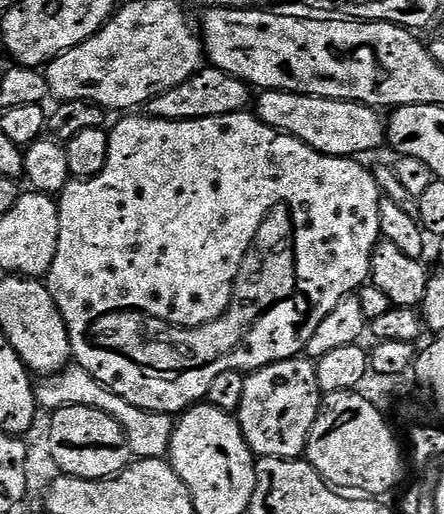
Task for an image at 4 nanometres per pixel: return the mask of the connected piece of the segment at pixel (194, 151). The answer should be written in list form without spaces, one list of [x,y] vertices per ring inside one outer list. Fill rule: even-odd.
[[[246,111],[246,112],[244,112],[244,113],[232,113],[232,114],[231,114],[231,115],[219,115],[219,116],[218,116],[218,117],[212,117],[212,118],[211,118],[211,119],[195,119],[195,120],[194,120],[194,121],[168,121],[168,120],[167,120],[167,119],[159,119],[159,118],[158,118],[158,117],[151,117],[151,116],[148,116],[148,115],[142,115],[142,117],[133,117],[133,116],[137,116],[137,115],[125,115],[125,116],[122,116],[122,117],[125,117],[125,118],[123,118],[123,119],[122,119],[122,121],[121,121],[121,122],[119,122],[119,123],[118,123],[118,125],[117,125],[117,126],[115,126],[115,127],[114,127],[114,129],[112,129],[112,128],[110,128],[110,129],[109,129],[109,130],[108,130],[108,135],[109,135],[109,146],[108,146],[108,147],[107,147],[107,163],[106,163],[106,164],[105,164],[105,166],[104,166],[104,167],[103,167],[103,171],[99,171],[99,175],[95,175],[95,176],[94,176],[94,177],[88,177],[88,178],[87,178],[87,180],[86,180],[86,181],[78,181],[78,180],[76,180],[76,179],[70,179],[70,180],[69,180],[69,181],[68,181],[68,182],[67,182],[67,183],[66,183],[66,185],[65,185],[65,190],[64,190],[64,191],[63,191],[63,192],[61,192],[61,194],[60,194],[60,195],[59,195],[59,200],[58,200],[58,201],[57,201],[57,210],[58,210],[58,211],[59,211],[59,247],[58,247],[58,248],[57,248],[57,250],[56,250],[56,251],[55,251],[55,263],[51,263],[51,267],[50,267],[50,268],[49,268],[49,271],[48,271],[48,274],[47,274],[47,284],[48,284],[48,286],[49,286],[49,294],[50,294],[50,295],[51,295],[51,296],[52,296],[52,297],[53,297],[53,298],[54,298],[54,299],[55,299],[55,307],[59,307],[59,311],[60,311],[60,312],[61,312],[61,314],[62,314],[62,315],[63,315],[63,323],[64,323],[64,324],[65,324],[65,326],[66,326],[66,327],[67,327],[67,335],[68,335],[68,336],[69,336],[69,342],[70,342],[70,343],[71,343],[71,347],[72,347],[72,348],[73,348],[73,355],[72,355],[72,360],[73,360],[73,361],[74,361],[74,362],[76,362],[76,364],[77,364],[77,365],[78,365],[78,366],[80,366],[80,368],[83,368],[83,369],[86,369],[86,371],[88,371],[88,373],[89,373],[89,374],[91,374],[91,375],[92,375],[92,376],[93,376],[93,377],[94,377],[94,379],[95,379],[95,380],[96,380],[96,381],[98,381],[98,383],[100,383],[100,385],[102,385],[102,387],[103,387],[103,388],[105,388],[105,389],[107,389],[107,390],[109,390],[109,392],[111,392],[111,393],[114,393],[114,394],[115,394],[115,395],[119,395],[119,399],[123,399],[123,400],[124,400],[124,401],[126,401],[126,402],[127,402],[127,403],[131,403],[131,404],[132,404],[132,405],[134,405],[134,406],[135,406],[135,407],[139,407],[139,408],[140,408],[140,409],[142,409],[142,410],[143,410],[143,411],[147,411],[147,412],[148,412],[148,413],[163,413],[163,414],[170,414],[170,415],[180,415],[180,414],[182,414],[182,413],[184,413],[184,412],[185,412],[185,410],[187,410],[187,409],[192,409],[192,408],[193,408],[193,406],[194,406],[194,405],[196,405],[196,404],[198,404],[198,403],[201,403],[201,402],[204,402],[204,401],[205,401],[205,396],[206,396],[206,395],[207,395],[207,387],[211,387],[211,383],[212,383],[212,382],[213,382],[213,381],[214,381],[214,379],[215,379],[215,378],[216,378],[216,377],[217,377],[217,376],[219,376],[219,375],[223,375],[223,371],[227,371],[227,370],[228,370],[228,369],[230,369],[230,370],[231,370],[231,371],[235,371],[235,372],[236,372],[236,373],[243,373],[243,374],[246,374],[246,375],[248,375],[248,374],[250,374],[250,373],[252,373],[252,372],[253,372],[253,370],[255,370],[255,369],[262,369],[262,368],[263,368],[263,367],[267,367],[267,366],[268,366],[268,365],[274,365],[274,364],[275,364],[275,363],[279,363],[279,362],[280,362],[280,361],[286,361],[286,360],[287,360],[287,359],[291,359],[291,358],[292,358],[292,357],[300,357],[300,356],[302,356],[302,354],[304,354],[304,353],[305,353],[305,344],[306,344],[306,343],[308,343],[308,342],[309,342],[309,340],[310,340],[310,339],[311,339],[311,335],[315,335],[315,327],[319,327],[319,323],[323,323],[323,319],[327,319],[327,315],[331,315],[331,311],[335,311],[335,307],[336,307],[336,305],[338,305],[338,304],[339,304],[339,303],[340,303],[340,301],[341,301],[341,300],[343,300],[343,298],[345,298],[345,297],[351,297],[351,296],[354,296],[354,294],[356,294],[356,292],[357,292],[357,290],[358,290],[358,289],[360,289],[360,288],[361,288],[361,286],[362,286],[362,285],[364,285],[364,284],[366,284],[366,282],[368,282],[368,281],[369,281],[369,272],[370,272],[370,271],[371,271],[371,259],[372,259],[372,258],[373,258],[373,252],[374,252],[374,251],[375,251],[375,247],[376,247],[376,246],[377,246],[377,243],[378,243],[378,241],[380,241],[380,240],[382,240],[382,236],[381,236],[381,228],[380,228],[380,227],[379,227],[379,207],[380,207],[380,206],[381,206],[381,203],[382,203],[382,200],[383,200],[383,196],[382,196],[382,194],[381,194],[381,191],[380,191],[380,189],[379,189],[379,187],[378,187],[378,186],[377,186],[377,185],[376,185],[376,179],[375,179],[375,178],[374,178],[374,177],[373,177],[373,175],[372,175],[372,172],[370,172],[370,170],[369,170],[369,169],[368,169],[368,168],[366,168],[366,169],[364,169],[364,167],[363,167],[363,166],[361,166],[361,165],[360,165],[360,163],[359,163],[359,162],[360,162],[360,160],[357,160],[357,159],[354,159],[354,158],[352,158],[352,157],[332,157],[332,156],[331,156],[331,155],[327,155],[327,154],[326,154],[326,153],[320,153],[320,152],[319,152],[319,151],[315,151],[315,150],[314,150],[314,149],[312,149],[312,148],[311,148],[311,147],[307,147],[307,143],[303,143],[303,142],[302,142],[302,141],[300,141],[300,140],[299,140],[299,139],[295,139],[295,138],[294,138],[294,137],[292,137],[292,136],[291,136],[291,135],[287,135],[287,134],[286,134],[286,133],[280,133],[280,132],[279,132],[279,131],[278,131],[278,129],[272,129],[272,128],[271,128],[271,127],[267,127],[267,123],[263,123],[263,122],[262,122],[262,121],[260,121],[260,119],[259,119],[259,118],[258,118],[258,117],[256,117],[256,116],[255,116],[255,115],[254,115],[254,114],[253,114],[253,113],[252,113],[252,112],[249,112],[249,111]],[[257,233],[261,233],[261,243],[257,243],[257,249],[259,249],[259,253],[261,253],[261,259],[259,259],[259,261],[261,261],[261,267],[259,267],[259,269],[257,269],[257,275],[255,275],[255,281],[257,281],[257,283],[259,283],[259,289],[269,289],[269,301],[273,301],[273,291],[277,291],[277,293],[275,293],[275,299],[277,299],[277,301],[281,301],[281,305],[273,305],[273,311],[269,311],[269,315],[267,315],[267,317],[265,317],[265,331],[263,331],[263,333],[261,333],[261,335],[259,335],[259,337],[257,337],[257,339],[255,339],[255,343],[253,343],[253,341],[251,341],[251,349],[247,349],[247,341],[239,341],[239,343],[233,343],[233,345],[231,345],[231,349],[229,349],[229,351],[227,351],[227,353],[224,353],[224,354],[223,354],[223,357],[222,357],[222,358],[219,358],[219,359],[218,359],[218,361],[217,361],[217,362],[213,362],[213,363],[211,363],[211,364],[210,364],[210,365],[209,365],[209,366],[205,366],[205,367],[203,367],[203,368],[202,368],[202,369],[197,369],[197,370],[189,370],[189,371],[187,371],[187,372],[186,372],[186,373],[181,373],[181,374],[180,374],[180,375],[179,375],[179,379],[178,379],[178,380],[177,380],[177,385],[165,385],[165,381],[149,381],[149,377],[141,377],[141,373],[137,373],[137,369],[129,369],[129,365],[125,365],[125,361],[117,361],[117,357],[85,357],[85,353],[89,353],[89,349],[85,349],[85,321],[89,321],[89,317],[97,317],[97,321],[105,321],[105,317],[117,317],[117,313],[139,313],[139,312],[142,312],[142,317],[145,317],[145,313],[149,313],[149,316],[154,316],[154,317],[157,317],[157,318],[159,318],[159,320],[160,320],[160,321],[164,321],[164,322],[166,322],[166,323],[167,323],[167,324],[169,324],[169,323],[178,323],[178,324],[179,324],[179,325],[180,325],[180,326],[181,326],[181,327],[196,327],[196,326],[198,326],[198,325],[200,325],[200,324],[202,324],[202,323],[203,323],[203,322],[204,322],[204,321],[205,321],[205,315],[211,315],[211,314],[214,314],[214,313],[215,313],[215,312],[216,312],[216,309],[217,309],[217,305],[219,305],[219,304],[220,304],[220,303],[221,303],[221,302],[222,302],[222,301],[223,301],[223,299],[224,299],[224,298],[225,298],[225,297],[227,297],[227,295],[229,295],[229,293],[231,293],[231,291],[233,291],[233,289],[235,289],[235,285],[237,285],[237,281],[239,281],[239,279],[241,279],[241,271],[243,271],[243,265],[245,265],[245,261],[247,261],[247,257],[249,257],[249,255],[251,255],[251,253],[253,253],[253,243],[255,243],[255,237],[257,237]],[[281,279],[283,279],[283,285],[281,285],[281,287],[279,287],[279,285],[277,285],[277,283],[279,283],[279,281],[281,281]]]

